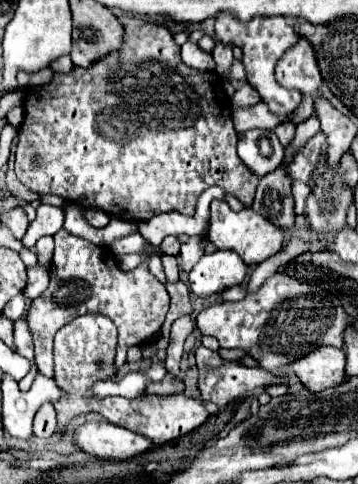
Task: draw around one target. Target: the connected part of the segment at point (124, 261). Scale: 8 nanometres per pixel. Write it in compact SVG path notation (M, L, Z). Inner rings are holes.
M133 253L133 255L123 255L123 257L119 257L119 267L121 267L123 271L131 271L131 269L135 269L141 261L143 261L143 257L141 257L139 253Z

